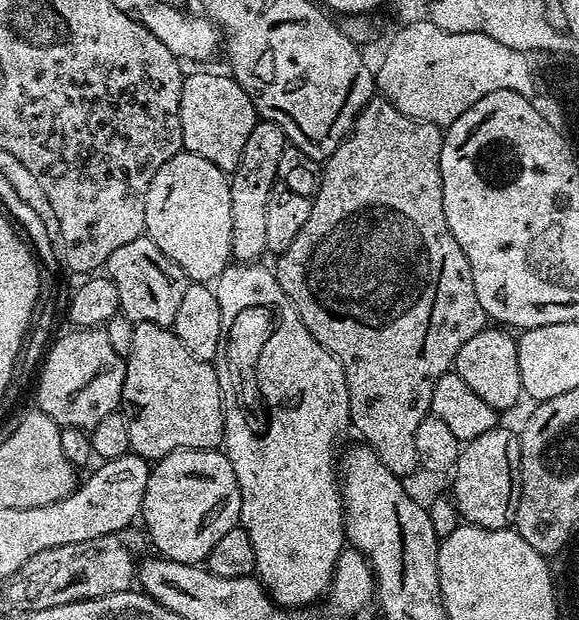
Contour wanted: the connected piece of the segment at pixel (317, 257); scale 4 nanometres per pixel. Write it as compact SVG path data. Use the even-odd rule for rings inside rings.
M381 96L371 98L365 110L360 111L353 128L346 138L332 152L330 158L325 159L322 166L322 187L318 195L310 203L308 220L304 228L300 228L296 240L288 244L283 254L277 255L278 266L273 267L274 275L278 277L280 288L292 300L300 320L316 336L316 340L328 352L336 356L338 363L344 368L344 376L348 384L348 400L350 401L350 426L358 429L363 443L392 472L403 480L409 479L409 474L419 473L418 457L416 456L416 428L430 414L432 404L432 388L436 388L436 380L440 376L451 373L454 357L476 336L476 332L487 329L488 319L484 308L480 308L480 300L476 300L476 284L472 284L472 268L460 248L456 244L456 236L448 228L448 220L444 216L444 192L442 191L442 177L440 176L440 148L442 147L443 131L430 122L417 122L415 118L404 116L392 103Z

